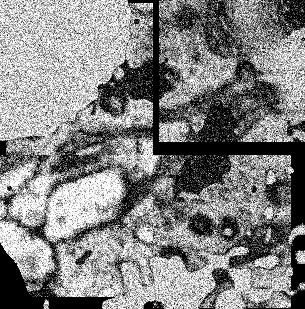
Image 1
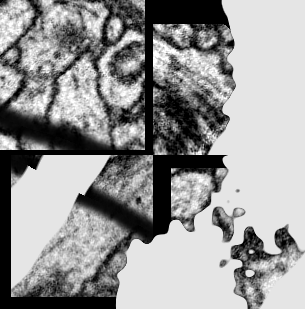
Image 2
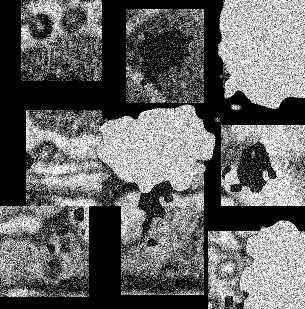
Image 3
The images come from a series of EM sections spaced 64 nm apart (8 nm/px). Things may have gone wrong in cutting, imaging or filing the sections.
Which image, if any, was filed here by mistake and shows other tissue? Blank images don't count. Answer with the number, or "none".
2

